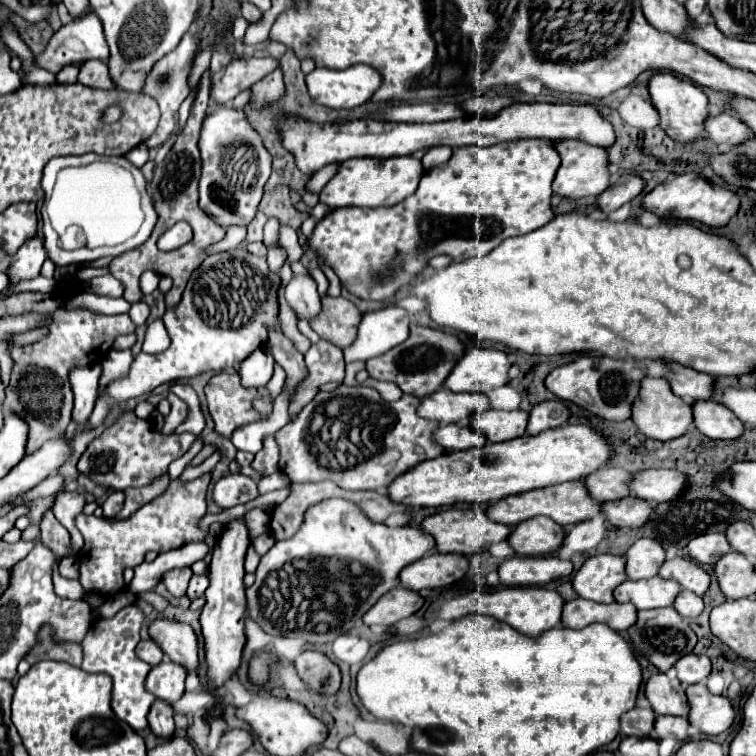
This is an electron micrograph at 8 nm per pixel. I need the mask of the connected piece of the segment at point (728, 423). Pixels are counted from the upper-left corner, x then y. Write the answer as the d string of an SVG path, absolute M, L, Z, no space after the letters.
M700 400L692 404L694 426L708 438L734 440L742 436L744 424L716 400Z

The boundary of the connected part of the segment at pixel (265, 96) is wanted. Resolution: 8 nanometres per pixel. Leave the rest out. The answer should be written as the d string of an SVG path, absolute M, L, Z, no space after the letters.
M280 68L272 70L260 82L256 82L250 90L252 90L252 94L250 94L248 106L252 110L260 110L260 108L264 108L268 104L278 102L284 96L284 90L286 90L284 80L282 80L282 70Z

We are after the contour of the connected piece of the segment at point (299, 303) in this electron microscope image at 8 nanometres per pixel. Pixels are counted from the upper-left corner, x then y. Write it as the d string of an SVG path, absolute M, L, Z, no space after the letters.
M296 274L292 278L292 282L286 286L286 300L296 310L298 318L308 320L310 316L320 312L320 296L316 290L316 282L306 274Z

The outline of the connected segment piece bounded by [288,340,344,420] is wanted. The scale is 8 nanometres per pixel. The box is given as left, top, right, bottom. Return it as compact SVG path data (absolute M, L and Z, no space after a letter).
M318 340L304 354L308 374L296 388L296 394L288 406L290 420L300 414L300 410L312 402L312 396L318 394L320 386L326 382L342 382L344 380L344 354L338 346L328 340Z

